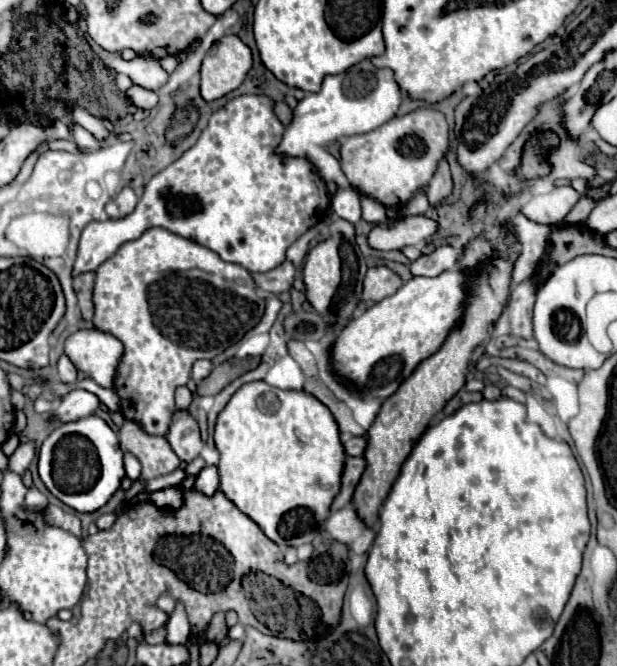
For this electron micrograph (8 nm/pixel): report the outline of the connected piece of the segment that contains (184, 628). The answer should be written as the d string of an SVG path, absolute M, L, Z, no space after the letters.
M181 602L175 606L175 618L167 624L167 642L169 644L183 644L189 638L189 620Z

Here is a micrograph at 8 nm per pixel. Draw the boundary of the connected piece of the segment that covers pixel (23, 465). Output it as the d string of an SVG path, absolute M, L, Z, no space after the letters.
M27 442L27 444L19 444L19 448L9 456L9 464L7 464L7 470L13 470L15 474L23 476L25 470L29 468L31 460L35 456L35 448L33 448L33 442Z

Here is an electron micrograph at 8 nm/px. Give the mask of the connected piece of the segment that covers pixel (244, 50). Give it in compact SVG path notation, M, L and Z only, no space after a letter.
M223 36L203 60L201 96L211 102L233 92L243 82L251 64L251 50L237 36Z

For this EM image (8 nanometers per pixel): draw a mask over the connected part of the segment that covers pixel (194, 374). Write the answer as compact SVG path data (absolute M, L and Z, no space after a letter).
M197 360L191 368L191 378L195 382L201 382L209 372L211 372L211 362L209 360Z

